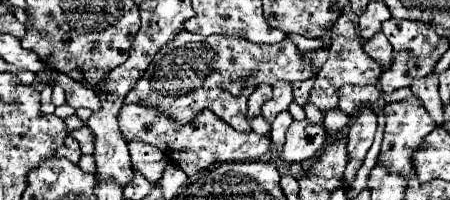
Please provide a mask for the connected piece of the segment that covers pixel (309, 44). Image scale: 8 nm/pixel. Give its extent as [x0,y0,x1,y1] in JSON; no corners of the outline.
[286,35,322,51]

